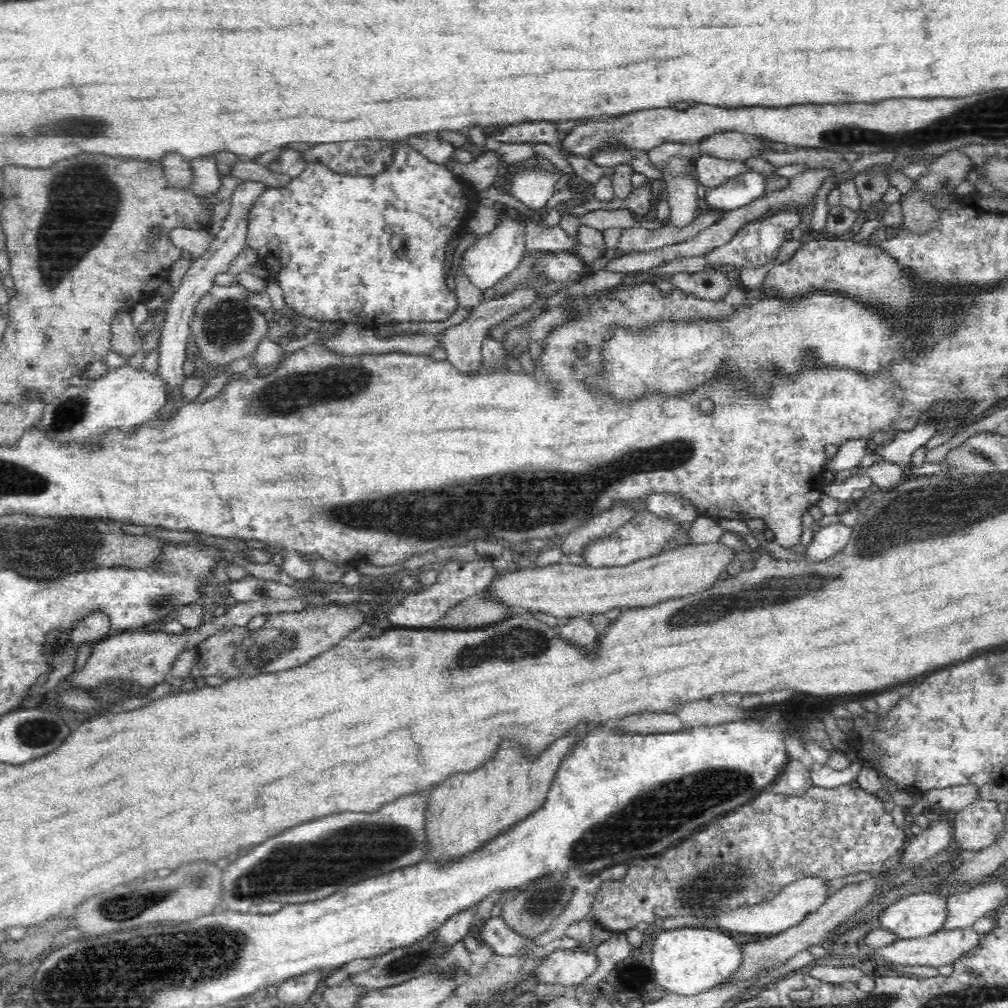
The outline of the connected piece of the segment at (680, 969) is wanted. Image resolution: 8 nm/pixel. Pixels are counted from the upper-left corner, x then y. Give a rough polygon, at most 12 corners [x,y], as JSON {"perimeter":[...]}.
{"perimeter":[[663,930],[656,982],[692,996],[732,976],[740,947],[722,932]]}

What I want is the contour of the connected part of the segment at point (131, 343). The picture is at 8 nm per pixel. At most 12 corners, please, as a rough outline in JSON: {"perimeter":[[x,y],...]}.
{"perimeter":[[129,310],[110,324],[110,351],[122,358],[142,350]]}

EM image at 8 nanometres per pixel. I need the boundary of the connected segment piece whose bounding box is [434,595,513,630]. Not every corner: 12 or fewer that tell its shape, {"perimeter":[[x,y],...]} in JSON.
{"perimeter":[[470,597],[434,628],[472,630],[504,621],[512,612]]}

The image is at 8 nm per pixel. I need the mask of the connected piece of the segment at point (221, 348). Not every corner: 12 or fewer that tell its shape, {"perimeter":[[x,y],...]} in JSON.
{"perimeter":[[214,286],[191,320],[206,368],[254,353],[269,316]]}

